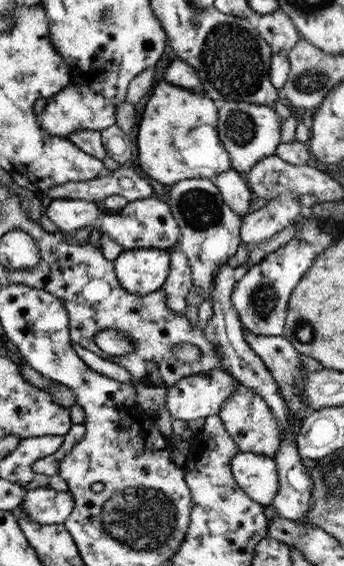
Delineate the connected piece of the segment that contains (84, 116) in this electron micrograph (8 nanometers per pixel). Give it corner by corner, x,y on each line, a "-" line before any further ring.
68,84
64,90
48,98
45,110
38,115
40,126
49,135
57,135
69,139
75,132
93,130
103,131
116,123
116,105
107,103
103,95
94,92
87,86

